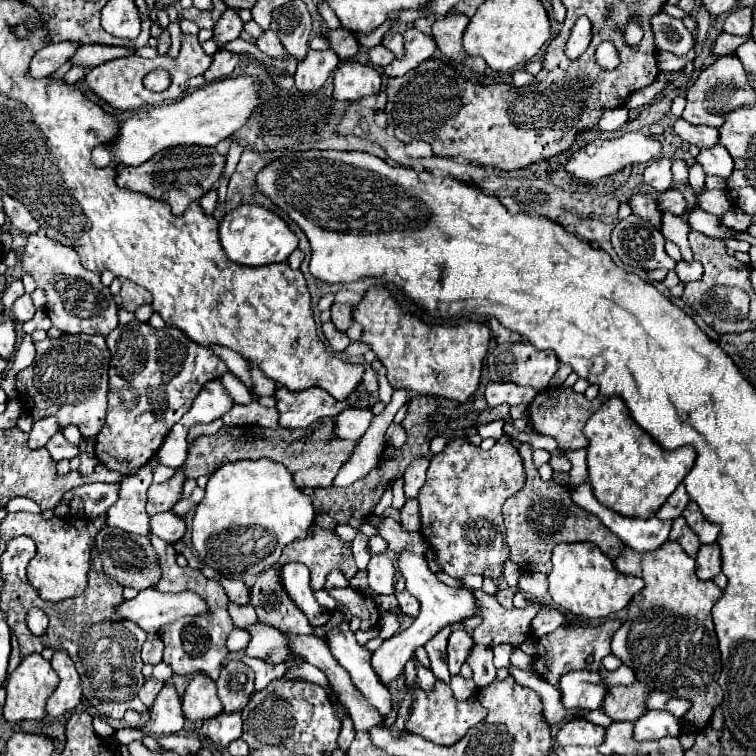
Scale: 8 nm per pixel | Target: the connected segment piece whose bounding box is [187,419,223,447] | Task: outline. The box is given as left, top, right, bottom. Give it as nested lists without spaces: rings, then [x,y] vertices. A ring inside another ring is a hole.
[[[217,419],[209,424],[196,424],[193,427],[193,434],[188,434],[187,436],[189,447],[196,437],[199,437],[200,435],[214,435],[222,426],[223,423],[221,419]]]

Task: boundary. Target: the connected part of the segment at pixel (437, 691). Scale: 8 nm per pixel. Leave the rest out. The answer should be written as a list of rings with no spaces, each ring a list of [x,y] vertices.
[[[438,679],[434,685],[434,691],[426,691],[418,685],[414,685],[414,687],[406,685],[402,689],[402,693],[412,695],[412,707],[406,717],[406,729],[422,735],[424,739],[428,739],[436,745],[454,745],[470,727],[474,727],[476,723],[480,723],[486,717],[486,709],[480,705],[478,699],[458,701],[458,699],[454,699],[450,687]]]

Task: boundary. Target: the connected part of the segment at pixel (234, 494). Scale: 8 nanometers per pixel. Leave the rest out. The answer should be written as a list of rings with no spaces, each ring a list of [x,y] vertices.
[[[240,459],[228,465],[222,465],[214,471],[206,485],[206,495],[198,503],[194,521],[192,521],[192,547],[198,553],[200,561],[216,569],[226,579],[246,579],[262,573],[264,569],[272,567],[282,547],[292,543],[294,539],[304,539],[308,527],[314,519],[314,507],[310,497],[296,489],[290,471],[284,465],[278,465],[270,459]]]

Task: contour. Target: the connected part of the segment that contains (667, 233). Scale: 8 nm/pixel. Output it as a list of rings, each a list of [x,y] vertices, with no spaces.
[[[664,213],[664,217],[662,217],[662,229],[660,231],[662,231],[662,235],[666,239],[674,241],[680,247],[682,261],[692,261],[694,259],[692,257],[692,249],[688,245],[688,231],[690,231],[690,227],[680,217],[676,217],[672,213]]]

